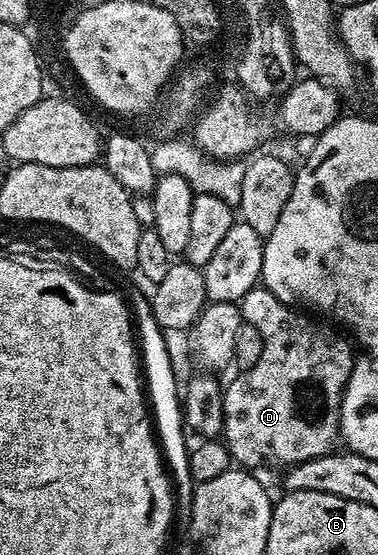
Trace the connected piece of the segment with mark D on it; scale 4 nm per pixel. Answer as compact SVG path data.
M263 285L251 289L251 291L241 299L240 306L243 320L245 320L247 324L255 326L256 329L260 331L260 336L263 338L263 352L258 362L256 362L256 365L236 374L238 376L236 376L230 384L227 382L222 392L224 421L222 422L221 438L224 440L227 449L230 450L231 460L233 460L239 468L258 469L254 467L262 467L265 463L286 463L285 465L293 465L300 461L308 461L312 457L329 455L331 451L335 450L336 444L340 439L338 422L342 417L342 395L346 391L348 377L354 368L354 360L356 358L355 348L353 346L350 348L332 328L325 327L324 324L317 323L314 319L309 319L309 314L303 313L301 310L295 309L284 301L278 300L277 297Z

